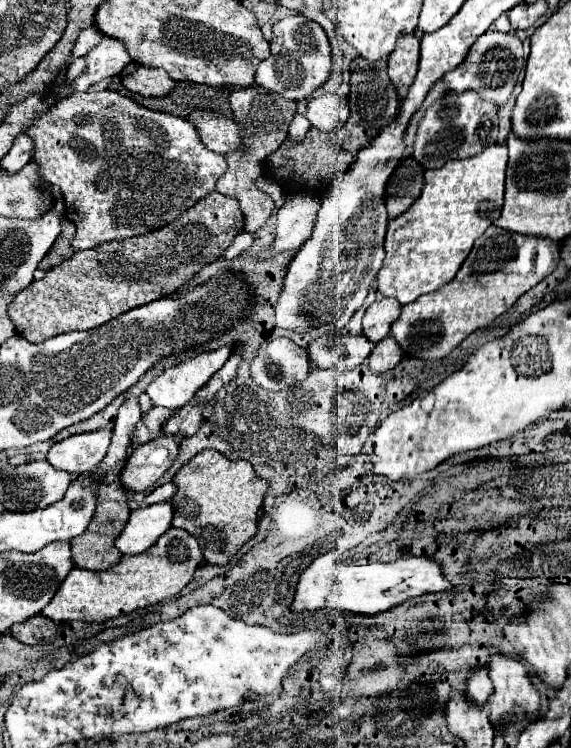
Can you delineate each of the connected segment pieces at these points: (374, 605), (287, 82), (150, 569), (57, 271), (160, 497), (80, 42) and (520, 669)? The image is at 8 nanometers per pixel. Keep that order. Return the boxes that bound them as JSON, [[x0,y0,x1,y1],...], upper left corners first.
[[291,552,453,614],[255,14,331,100],[41,528,203,622],[7,192,243,344],[145,484,175,504],[69,26,103,62],[489,652,539,730]]

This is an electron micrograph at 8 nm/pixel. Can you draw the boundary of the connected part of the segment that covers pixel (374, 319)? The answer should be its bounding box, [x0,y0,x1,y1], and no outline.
[363,298,401,344]

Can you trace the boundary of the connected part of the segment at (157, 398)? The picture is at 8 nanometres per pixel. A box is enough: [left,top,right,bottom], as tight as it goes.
[147,346,231,410]

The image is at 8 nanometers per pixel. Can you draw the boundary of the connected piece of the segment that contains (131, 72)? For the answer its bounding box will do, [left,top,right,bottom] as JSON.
[121,62,175,96]

